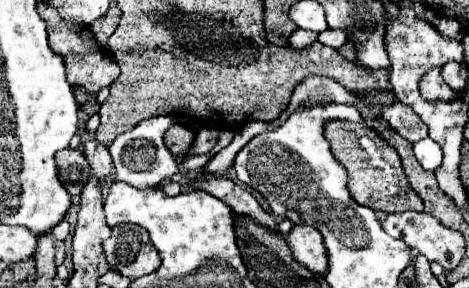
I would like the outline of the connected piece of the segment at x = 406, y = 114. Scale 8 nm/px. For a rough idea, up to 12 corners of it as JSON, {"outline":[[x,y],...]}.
{"outline":[[401,102],[383,106],[383,118],[409,142],[429,136],[423,120]]}

